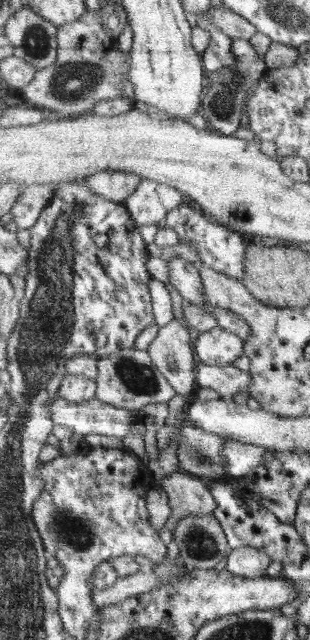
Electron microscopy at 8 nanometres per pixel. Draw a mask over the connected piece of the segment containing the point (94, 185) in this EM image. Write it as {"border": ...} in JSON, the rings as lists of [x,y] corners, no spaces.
{"border":[[[102,171],[83,180],[85,186],[108,203],[125,204],[129,196],[137,191],[143,178],[129,172]]]}

